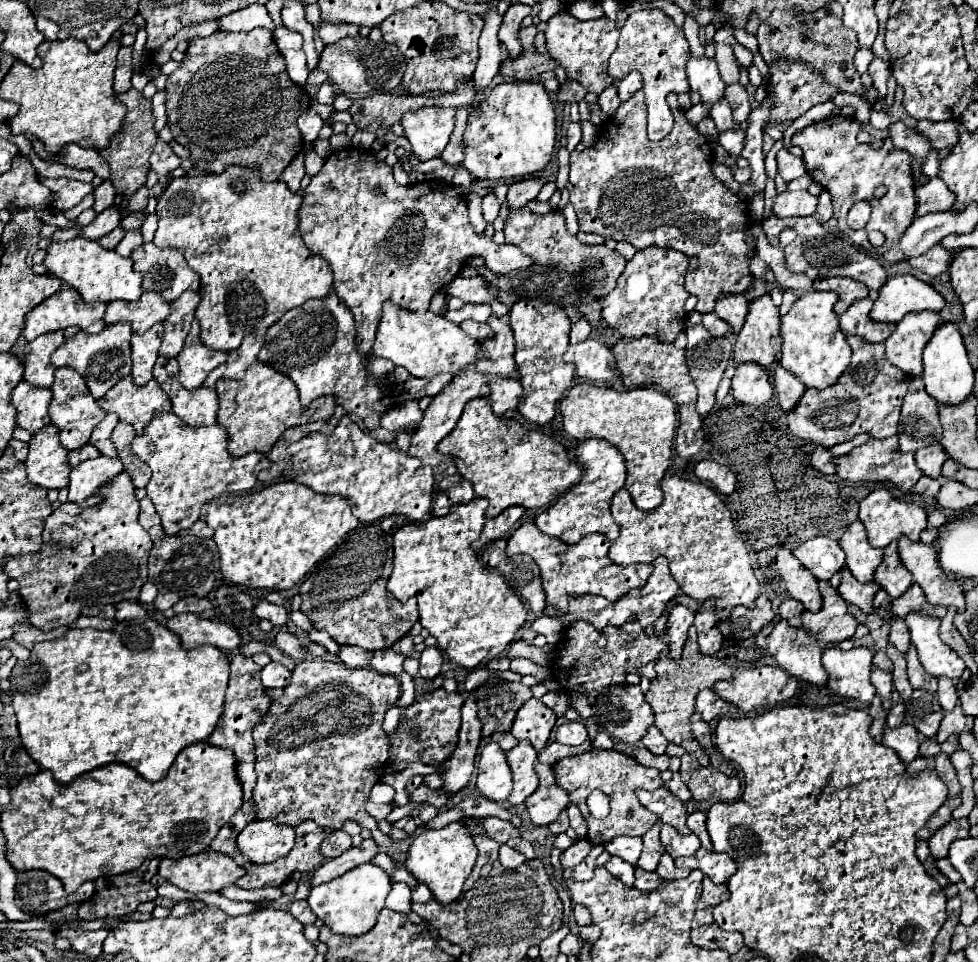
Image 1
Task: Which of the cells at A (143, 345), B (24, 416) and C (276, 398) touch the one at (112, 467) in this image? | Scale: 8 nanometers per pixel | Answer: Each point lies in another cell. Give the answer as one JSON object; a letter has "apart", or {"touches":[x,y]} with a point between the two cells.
{"A":"apart","B":"apart","C":"apart"}

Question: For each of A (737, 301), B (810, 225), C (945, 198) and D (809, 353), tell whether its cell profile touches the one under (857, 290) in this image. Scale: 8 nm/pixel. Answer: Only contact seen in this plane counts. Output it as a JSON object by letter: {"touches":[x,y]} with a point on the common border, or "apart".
{"A":"apart","B":{"touches":[844,276]},"C":"apart","D":{"touches":[831,291]}}

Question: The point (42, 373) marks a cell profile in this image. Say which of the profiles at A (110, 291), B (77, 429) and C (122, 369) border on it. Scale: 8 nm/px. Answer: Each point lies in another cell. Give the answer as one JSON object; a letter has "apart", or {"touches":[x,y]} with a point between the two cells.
{"A":"apart","B":{"touches":[54,378]},"C":{"touches":[59,346]}}

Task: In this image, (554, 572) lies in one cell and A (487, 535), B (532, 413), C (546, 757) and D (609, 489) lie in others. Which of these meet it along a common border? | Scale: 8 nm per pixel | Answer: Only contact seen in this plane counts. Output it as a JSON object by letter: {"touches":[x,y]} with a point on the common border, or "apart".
{"A":{"touches":[512,529]},"B":"apart","C":"apart","D":{"touches":[569,543]}}

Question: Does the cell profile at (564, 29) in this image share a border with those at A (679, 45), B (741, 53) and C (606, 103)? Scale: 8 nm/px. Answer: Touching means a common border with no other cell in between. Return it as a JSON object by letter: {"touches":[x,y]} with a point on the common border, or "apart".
{"A":{"touches":[609,58]},"B":"apart","C":{"touches":[605,88]}}

